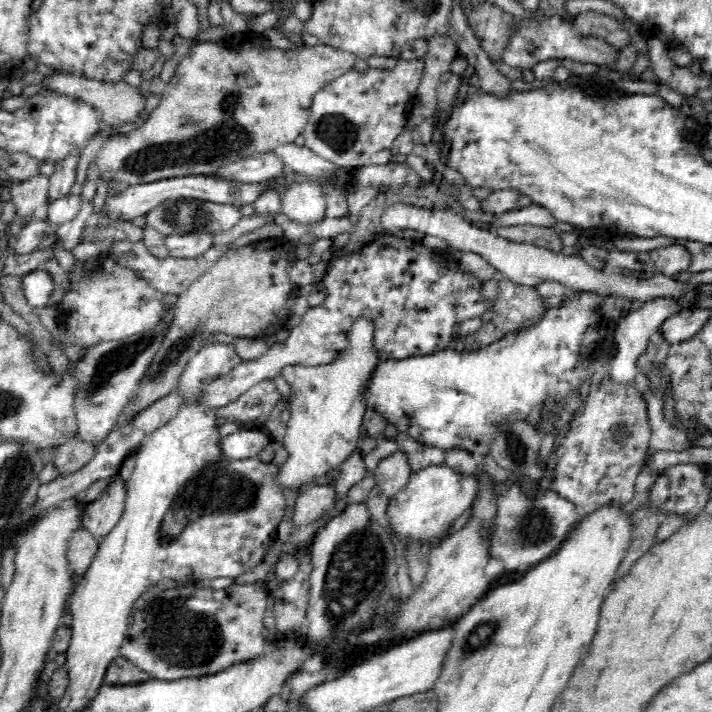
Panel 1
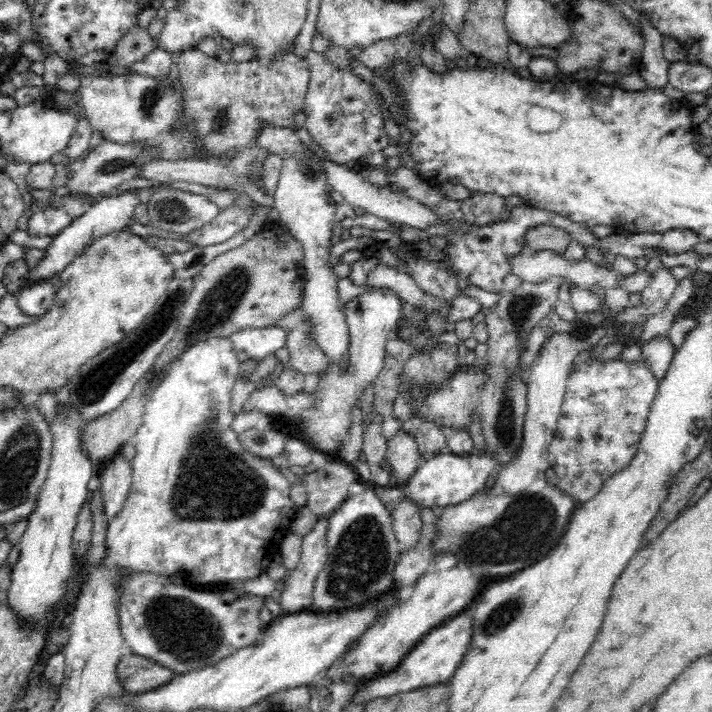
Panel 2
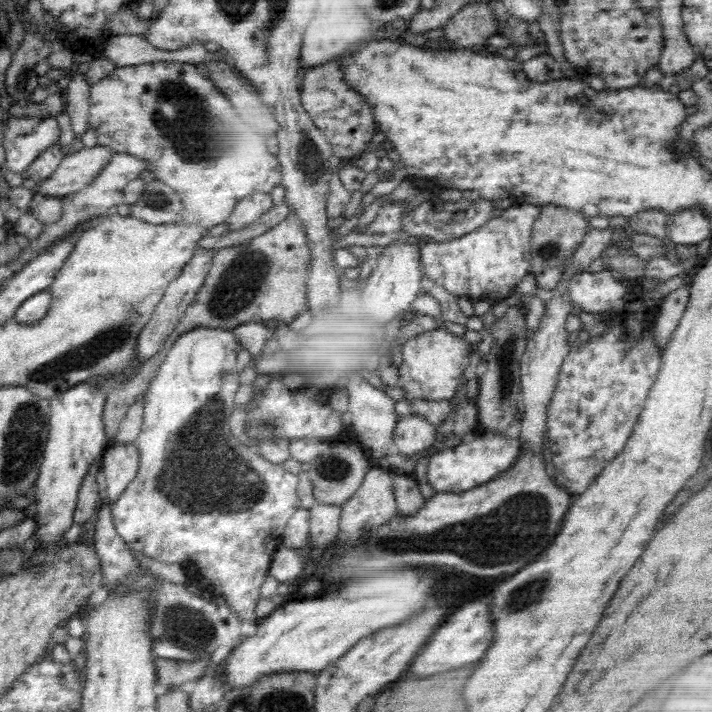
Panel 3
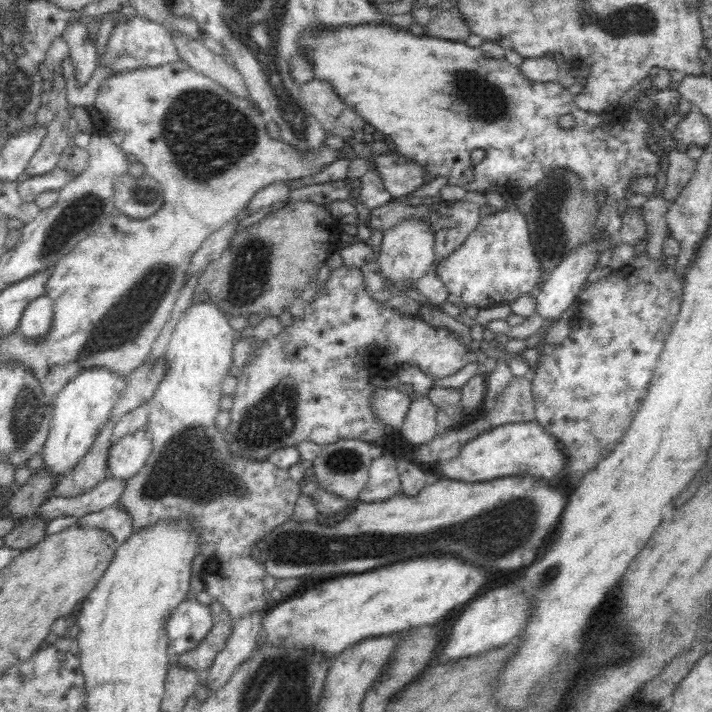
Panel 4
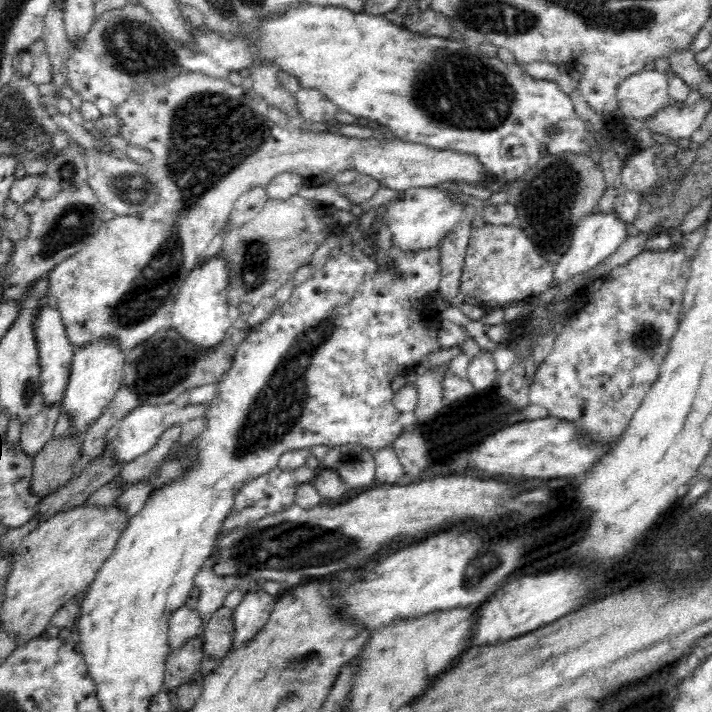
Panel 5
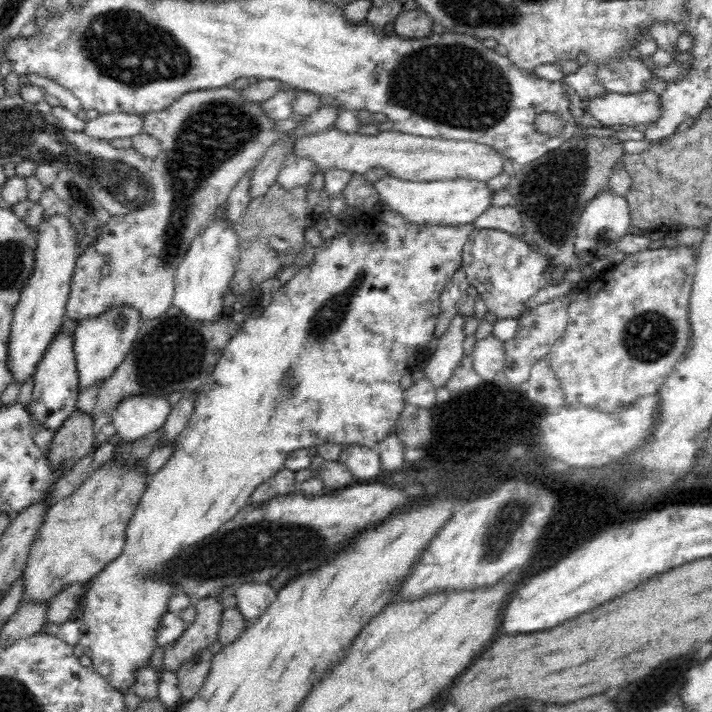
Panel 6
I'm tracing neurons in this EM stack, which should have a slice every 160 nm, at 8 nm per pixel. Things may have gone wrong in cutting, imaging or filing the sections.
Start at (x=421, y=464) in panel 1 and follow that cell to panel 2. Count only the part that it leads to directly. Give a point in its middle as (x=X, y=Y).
(x=431, y=441)

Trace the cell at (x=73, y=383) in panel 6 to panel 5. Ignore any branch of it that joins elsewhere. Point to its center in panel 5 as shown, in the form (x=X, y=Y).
(x=55, y=352)

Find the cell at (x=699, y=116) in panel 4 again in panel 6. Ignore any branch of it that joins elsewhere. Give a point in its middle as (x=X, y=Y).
(x=638, y=110)

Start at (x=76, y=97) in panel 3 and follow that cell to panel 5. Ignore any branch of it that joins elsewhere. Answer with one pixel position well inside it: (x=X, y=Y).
(x=78, y=20)

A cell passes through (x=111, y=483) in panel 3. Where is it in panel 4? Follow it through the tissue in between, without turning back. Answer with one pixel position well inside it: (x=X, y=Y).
(x=128, y=457)

